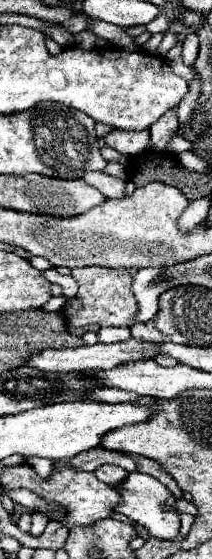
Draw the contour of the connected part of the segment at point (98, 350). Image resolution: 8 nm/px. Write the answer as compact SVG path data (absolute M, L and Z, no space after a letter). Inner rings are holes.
M134 338L126 342L116 342L116 344L94 344L94 346L78 346L78 348L64 348L64 350L42 350L42 354L32 354L24 366L38 368L44 372L84 372L84 370L108 370L124 362L134 362L134 360L146 360L154 358L156 354L156 344L150 342L138 342Z

